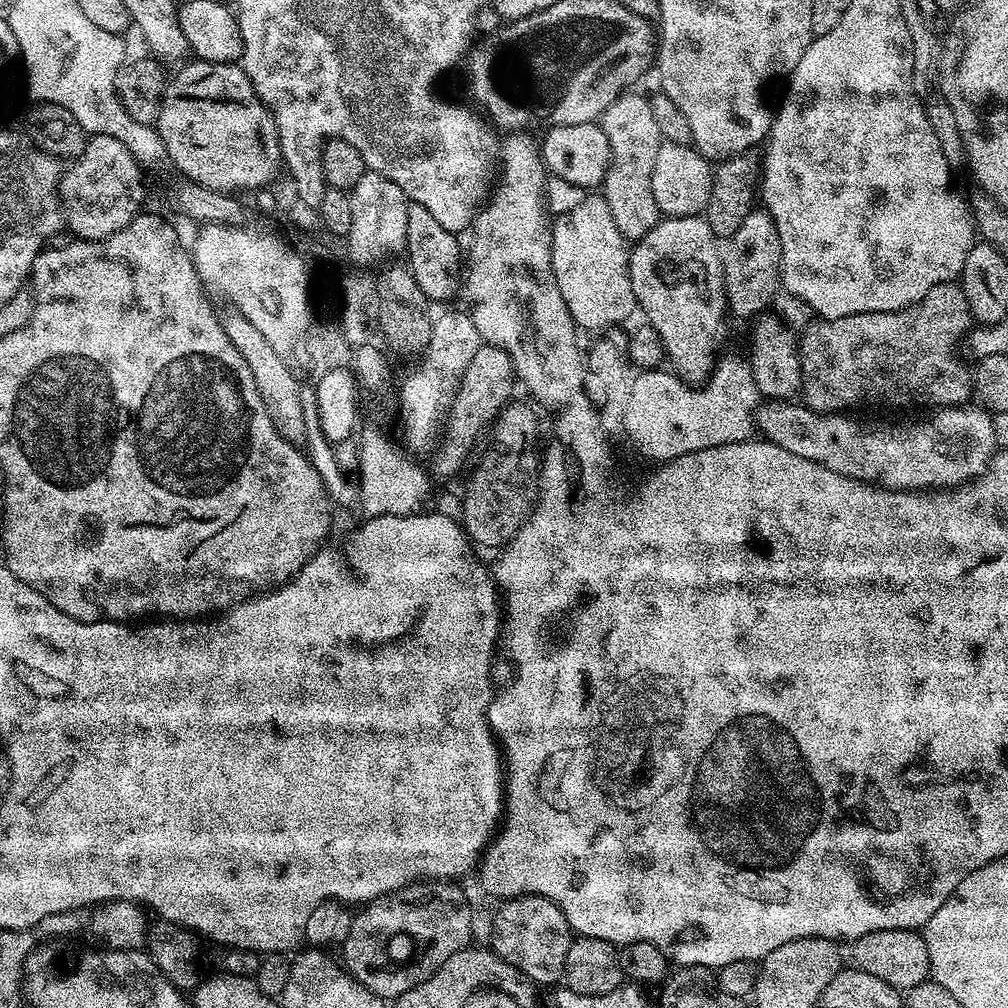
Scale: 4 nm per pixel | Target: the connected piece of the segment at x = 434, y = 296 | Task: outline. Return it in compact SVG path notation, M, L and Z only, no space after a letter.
M409 203L406 214L406 253L408 262L412 266L415 287L420 288L428 301L452 300L456 291L462 288L462 252L457 233L446 230L438 218L426 206Z

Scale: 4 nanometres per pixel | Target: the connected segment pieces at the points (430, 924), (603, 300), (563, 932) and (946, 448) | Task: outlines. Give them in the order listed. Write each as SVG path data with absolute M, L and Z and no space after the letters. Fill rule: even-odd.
M421 882L361 907L353 915L349 934L342 941L342 963L348 973L385 1002L395 1001L406 990L414 990L414 986L426 982L458 950L473 943L472 908L463 890L456 887L460 886L452 882ZM398 934L412 936L422 945L422 955L415 962L403 966L390 963L388 947Z
M589 195L576 208L564 215L555 217L552 226L552 269L558 278L558 286L566 298L570 314L581 329L615 329L624 324L622 323L623 320L631 318L632 311L637 311L636 295L632 289L630 274L628 273L629 251L629 245L618 230L614 214L608 203L604 201L603 195Z
M518 896L499 906L500 913L492 924L492 951L510 962L510 966L522 970L533 984L559 985L568 970L568 955L574 939L572 926L563 909L548 896Z
M775 398L761 403L756 410L756 428L764 431L761 433L765 439L782 446L782 450L790 450L790 454L810 458L846 478L867 480L869 484L893 488L896 492L958 488L982 476L998 451L993 413L983 406L975 408L972 402L959 408L941 408L933 411L929 420L916 420L913 424L863 424L860 420L851 420L848 414L817 412L803 403L796 403L800 402Z

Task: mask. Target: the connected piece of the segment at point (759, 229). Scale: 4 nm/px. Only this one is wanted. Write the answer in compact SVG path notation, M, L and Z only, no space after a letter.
M766 210L748 213L728 245L724 258L724 290L729 311L740 318L763 315L773 305L782 284L782 246L772 216Z

